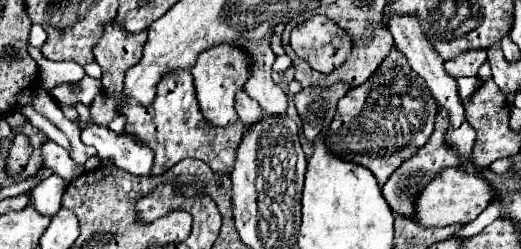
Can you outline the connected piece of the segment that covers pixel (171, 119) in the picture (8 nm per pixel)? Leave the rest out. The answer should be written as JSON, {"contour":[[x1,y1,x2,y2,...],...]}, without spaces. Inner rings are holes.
{"contour":[[172,70,166,76,160,78,158,88,156,88,156,98,150,106,142,106,128,98,122,108,118,110,122,116,126,116,126,126,124,132,140,138,146,142,150,148,156,152,154,160,154,174,162,174,170,170,174,164,178,164,184,158,196,158,206,162,212,172,216,174,230,174,234,160,236,160,236,150,244,134,244,126,240,126,240,120,236,120,230,126,210,126,198,106,194,84,192,84,192,74,190,70]]}

